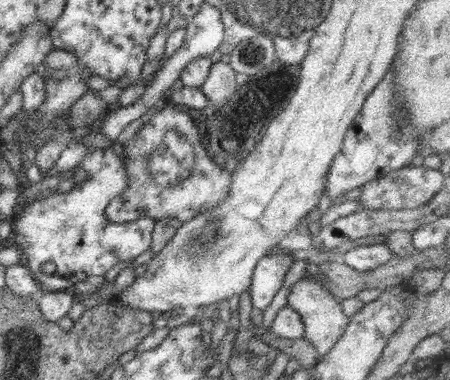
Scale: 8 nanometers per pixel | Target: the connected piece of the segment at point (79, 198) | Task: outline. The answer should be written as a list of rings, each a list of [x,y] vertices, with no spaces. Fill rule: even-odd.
[[[109,148],[93,149],[82,157],[79,168],[88,177],[68,192],[49,192],[17,209],[12,244],[20,246],[28,258],[28,268],[45,292],[74,292],[88,276],[104,276],[120,262],[135,259],[151,249],[155,221],[140,218],[132,222],[112,223],[105,218],[108,204],[128,190],[126,166]],[[42,264],[54,264],[54,272],[42,273]]]

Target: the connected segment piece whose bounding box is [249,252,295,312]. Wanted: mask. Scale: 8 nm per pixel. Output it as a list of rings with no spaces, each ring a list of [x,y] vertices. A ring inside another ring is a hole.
[[[284,252],[266,255],[258,260],[249,290],[255,310],[263,312],[272,302],[272,298],[280,290],[282,280],[294,261],[292,255]]]

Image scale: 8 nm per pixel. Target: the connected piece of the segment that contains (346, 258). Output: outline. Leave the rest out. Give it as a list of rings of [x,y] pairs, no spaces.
[[[383,243],[361,245],[338,256],[340,261],[360,272],[373,271],[394,256],[388,246]]]

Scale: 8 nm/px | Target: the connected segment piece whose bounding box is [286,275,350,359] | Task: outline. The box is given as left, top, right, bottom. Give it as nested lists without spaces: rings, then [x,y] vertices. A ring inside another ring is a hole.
[[[305,275],[292,286],[287,296],[286,306],[300,313],[300,319],[304,323],[303,338],[314,345],[314,349],[317,351],[316,359],[326,357],[332,351],[350,324],[350,317],[342,311],[341,303],[328,290],[324,290],[322,284],[316,280],[310,280],[308,275]]]

